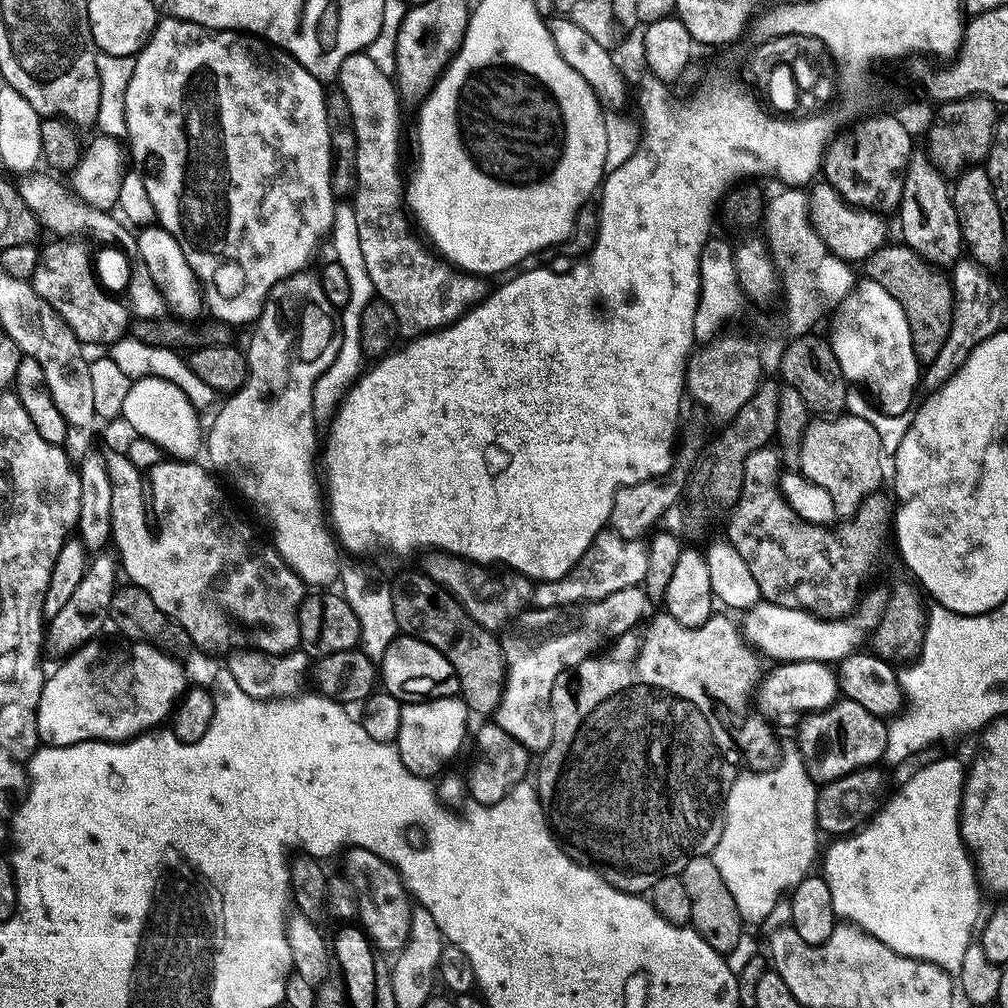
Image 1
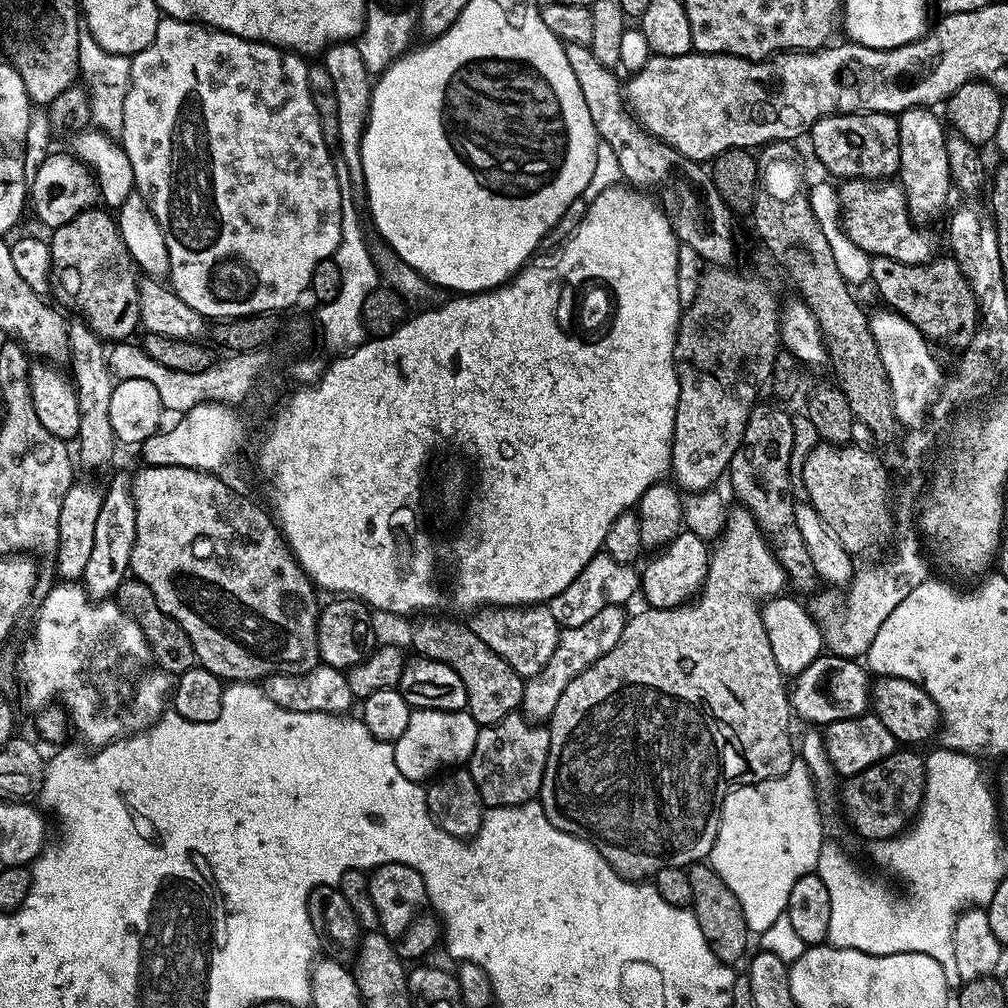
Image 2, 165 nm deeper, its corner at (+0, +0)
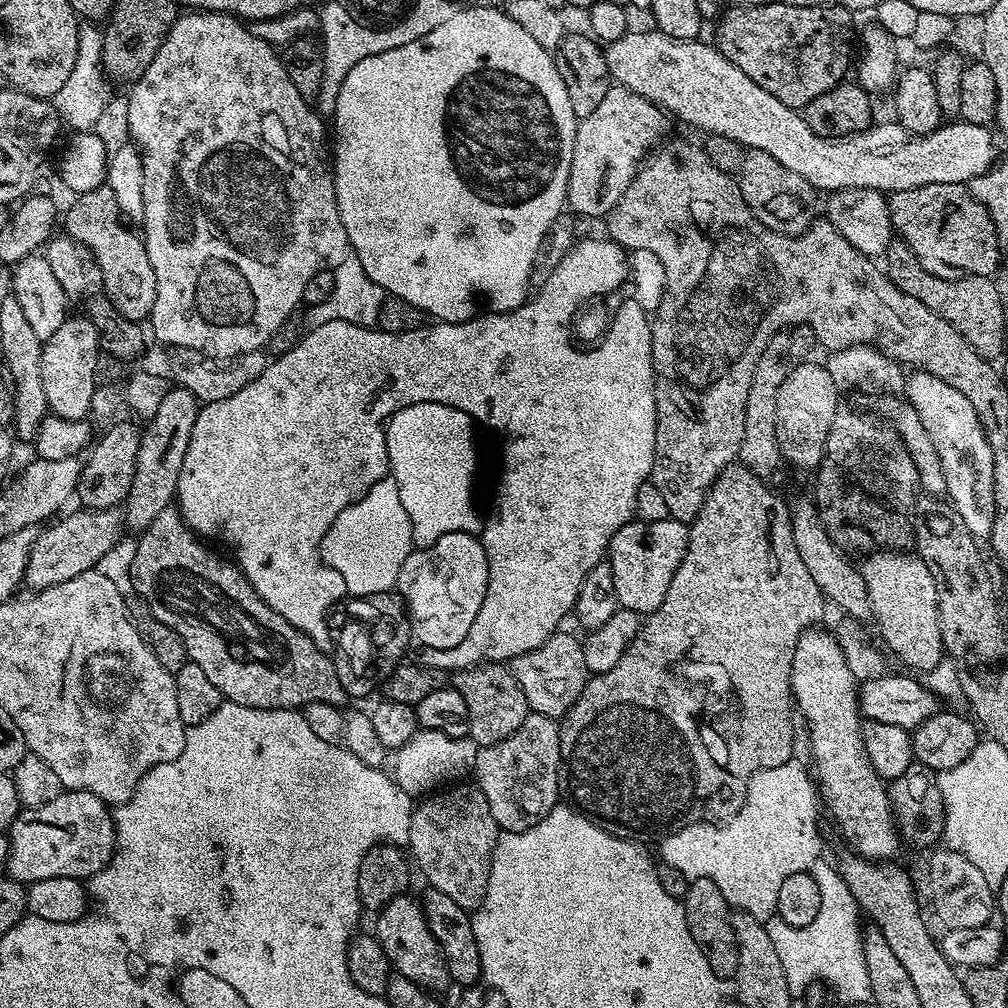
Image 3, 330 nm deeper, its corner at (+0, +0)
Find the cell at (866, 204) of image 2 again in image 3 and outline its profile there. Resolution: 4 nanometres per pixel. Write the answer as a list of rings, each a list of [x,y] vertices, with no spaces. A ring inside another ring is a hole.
[[[942,182],[918,186],[914,190],[898,190],[888,196],[888,209],[893,233],[908,243],[910,250],[914,250],[914,258],[918,258],[918,262],[922,262],[930,274],[947,280],[961,280],[967,276],[992,278],[997,275],[995,272],[1000,264],[1002,245],[998,242],[998,234],[986,206],[982,206],[982,202],[970,194],[967,184]]]

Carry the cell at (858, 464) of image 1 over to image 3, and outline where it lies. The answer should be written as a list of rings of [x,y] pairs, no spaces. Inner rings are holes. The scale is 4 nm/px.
[[[872,556],[858,569],[865,579],[871,619],[876,620],[889,650],[913,673],[927,674],[937,668],[946,653],[938,622],[938,590],[926,562],[909,556]]]

